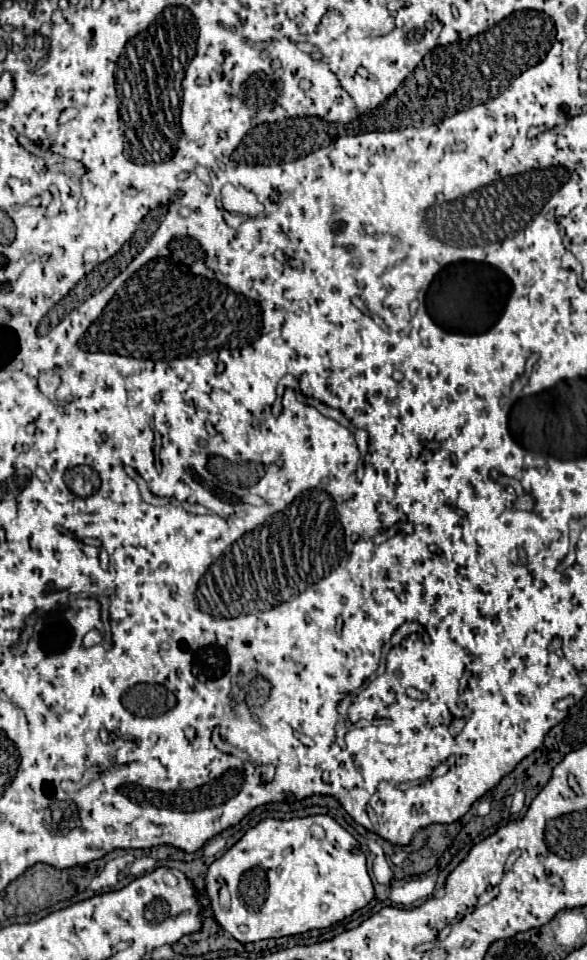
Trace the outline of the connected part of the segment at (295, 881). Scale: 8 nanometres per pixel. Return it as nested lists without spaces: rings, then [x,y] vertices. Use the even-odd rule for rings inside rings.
[[[311,815],[299,819],[261,819],[233,847],[229,847],[219,859],[215,859],[207,871],[207,895],[211,899],[213,915],[219,925],[241,943],[297,935],[311,929],[327,929],[333,923],[349,917],[357,909],[365,907],[373,899],[371,891],[373,883],[367,873],[365,853],[357,851],[357,839],[329,815]],[[313,823],[319,823],[325,829],[323,839],[315,839],[311,835],[309,827]],[[219,877],[227,881],[231,893],[229,911],[223,911],[219,905]]]

